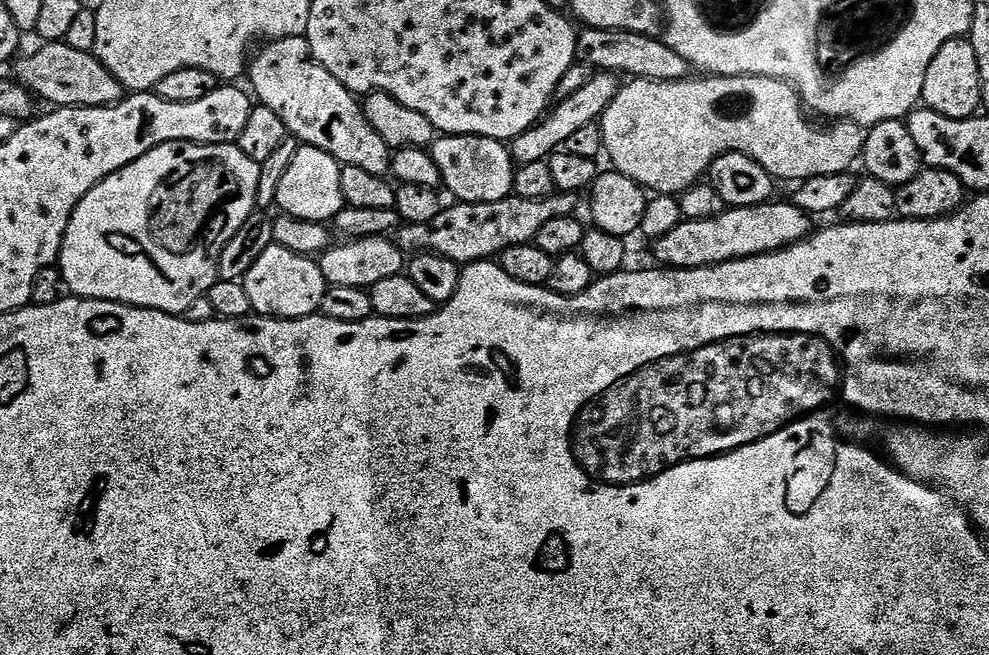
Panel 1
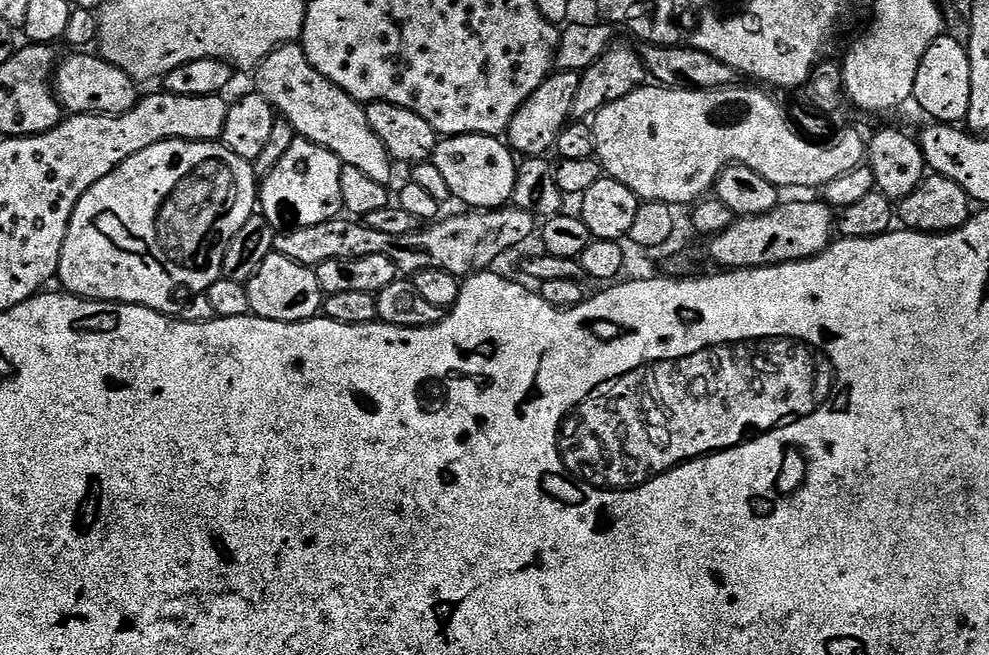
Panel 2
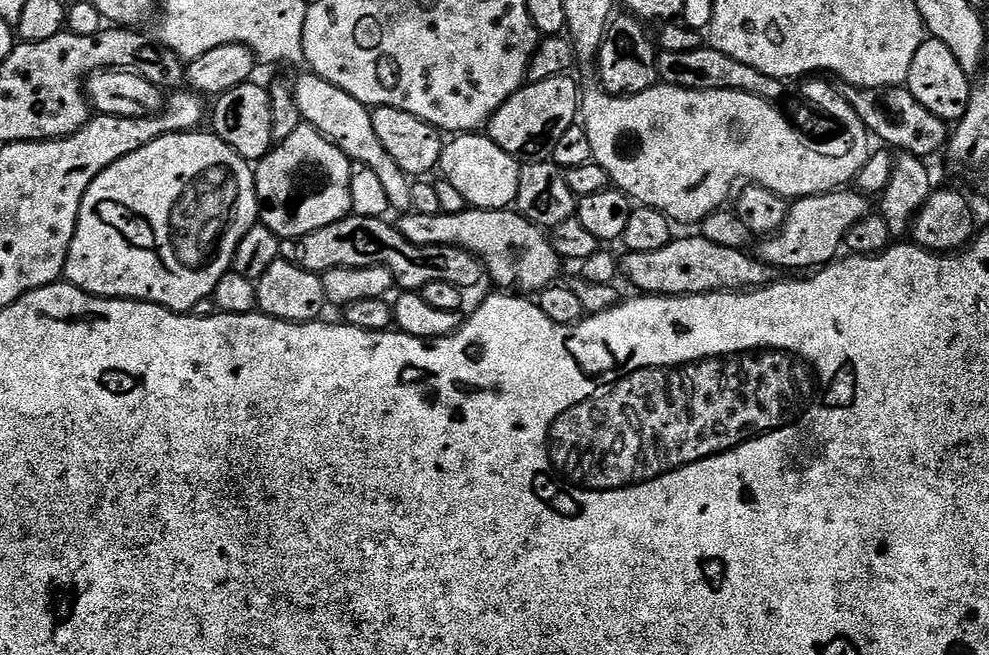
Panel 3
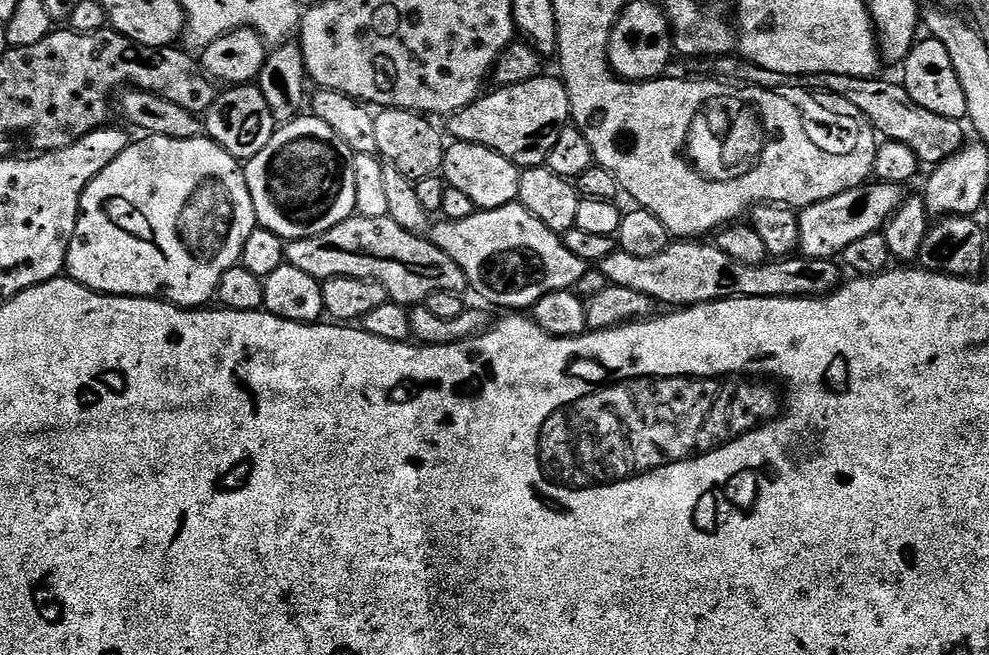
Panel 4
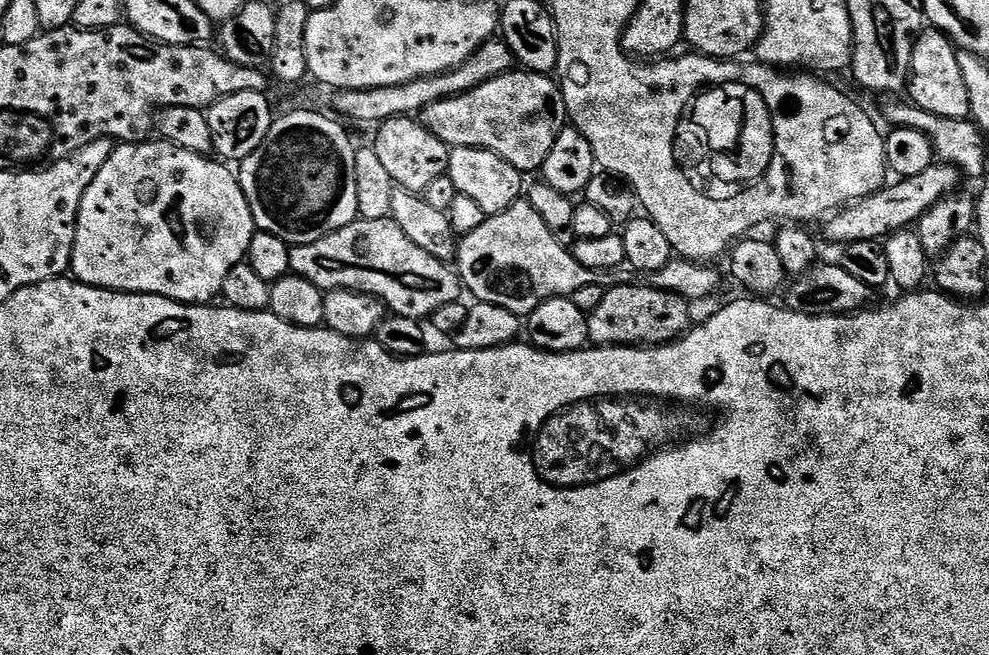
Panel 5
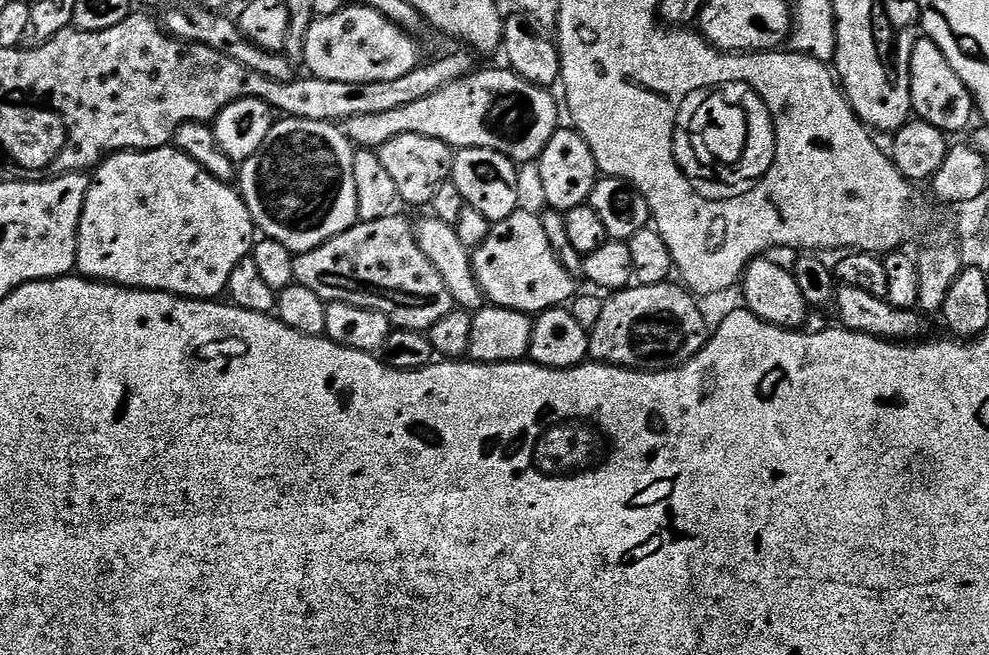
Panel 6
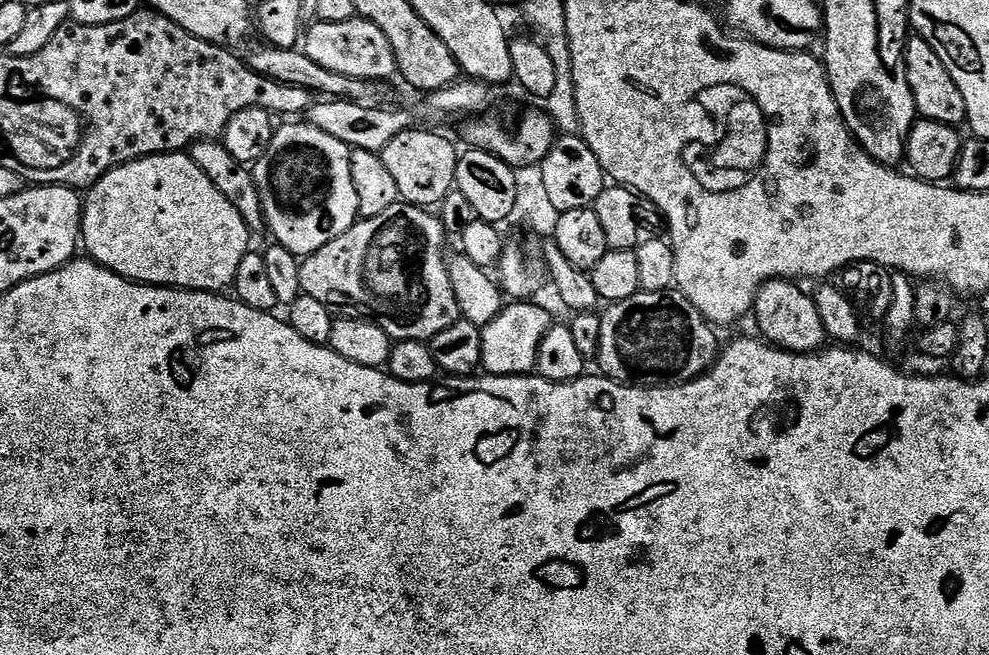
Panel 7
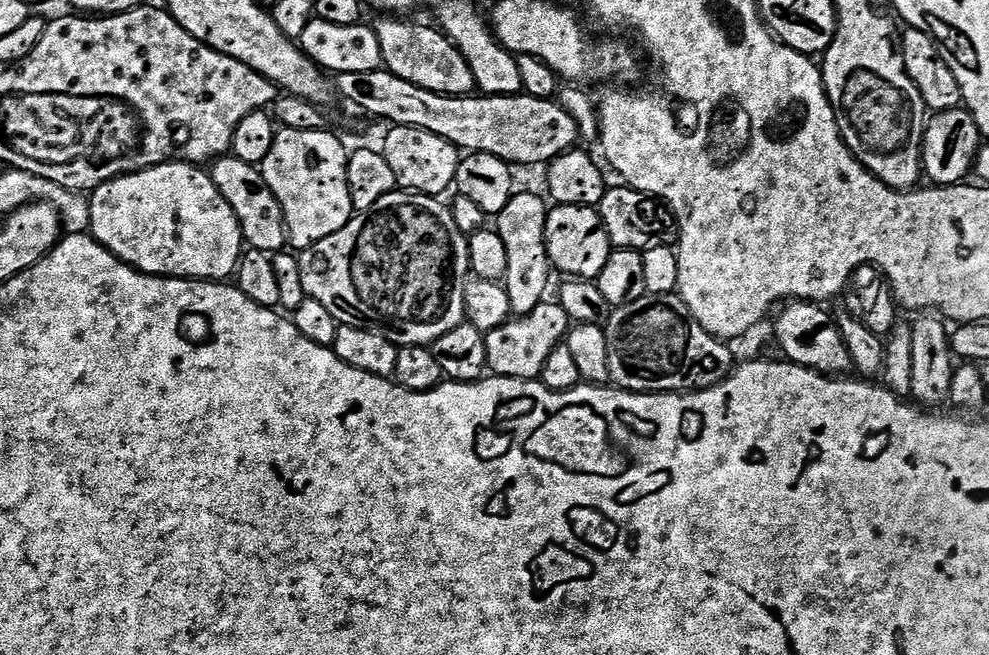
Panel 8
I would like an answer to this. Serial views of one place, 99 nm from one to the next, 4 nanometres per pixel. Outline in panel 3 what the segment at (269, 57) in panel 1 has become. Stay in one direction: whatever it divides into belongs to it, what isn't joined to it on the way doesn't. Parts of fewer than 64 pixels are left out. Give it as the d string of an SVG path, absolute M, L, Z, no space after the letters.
M307 75L298 77L296 84L291 85L294 102L298 102L301 121L319 130L331 144L338 146L338 150L345 152L349 160L370 166L370 170L374 170L374 174L378 174L379 180L382 181L388 207L393 213L412 211L410 190L413 181L400 169L398 162L394 162L394 158L386 154L382 142L378 142L378 134L374 134L371 111L362 102L350 98L350 94L338 90L338 86L326 82L321 76Z

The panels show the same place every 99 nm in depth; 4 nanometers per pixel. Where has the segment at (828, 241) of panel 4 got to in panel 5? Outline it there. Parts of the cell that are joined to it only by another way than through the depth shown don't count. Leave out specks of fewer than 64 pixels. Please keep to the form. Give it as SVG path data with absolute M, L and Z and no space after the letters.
M933 162L922 174L905 176L897 179L897 184L889 183L874 194L861 200L853 200L851 204L831 213L823 221L824 236L833 240L836 246L846 244L862 244L865 242L880 242L892 235L911 229L939 200L953 195L962 181L960 169L953 164Z

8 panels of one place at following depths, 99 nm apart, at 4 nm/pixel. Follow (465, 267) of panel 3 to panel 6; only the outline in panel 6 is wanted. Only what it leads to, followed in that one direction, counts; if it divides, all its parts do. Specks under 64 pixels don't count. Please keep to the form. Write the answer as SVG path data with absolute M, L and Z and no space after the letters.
M393 214L377 220L358 222L350 230L338 234L333 240L327 240L309 252L301 252L294 259L294 281L314 290L326 302L346 302L370 310L378 310L390 318L393 329L406 332L427 333L447 312L453 311L450 290L442 282L442 274L430 266L430 258L422 254L416 241L413 221L401 214Z

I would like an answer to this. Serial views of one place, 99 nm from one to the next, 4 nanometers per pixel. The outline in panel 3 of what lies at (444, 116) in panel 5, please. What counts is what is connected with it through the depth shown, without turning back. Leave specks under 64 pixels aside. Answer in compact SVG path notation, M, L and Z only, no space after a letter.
M565 74L546 78L546 82L525 83L523 88L518 89L506 102L502 102L500 109L488 120L486 125L488 137L498 146L502 146L506 154L525 164L533 164L539 160L551 161L558 138L562 138L562 134L566 134L566 130L570 130L570 126L577 123L578 113L582 108L582 88L579 88L572 78L571 75Z

